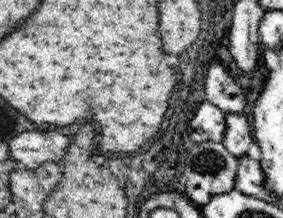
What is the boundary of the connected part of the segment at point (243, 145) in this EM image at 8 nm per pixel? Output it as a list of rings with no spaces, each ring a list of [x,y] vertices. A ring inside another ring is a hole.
[[[225,112],[225,136],[223,136],[222,143],[237,158],[241,158],[249,152],[249,148],[253,144],[253,135],[249,120],[243,113]]]

